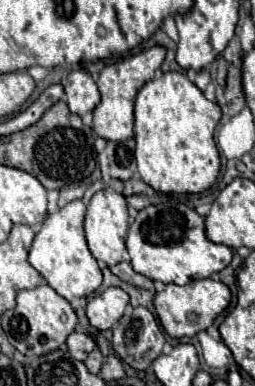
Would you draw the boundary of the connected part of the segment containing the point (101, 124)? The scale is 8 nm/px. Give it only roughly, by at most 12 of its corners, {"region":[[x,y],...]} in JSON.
{"region":[[162,45],[100,71],[92,129],[134,135],[134,99],[166,57]]}

